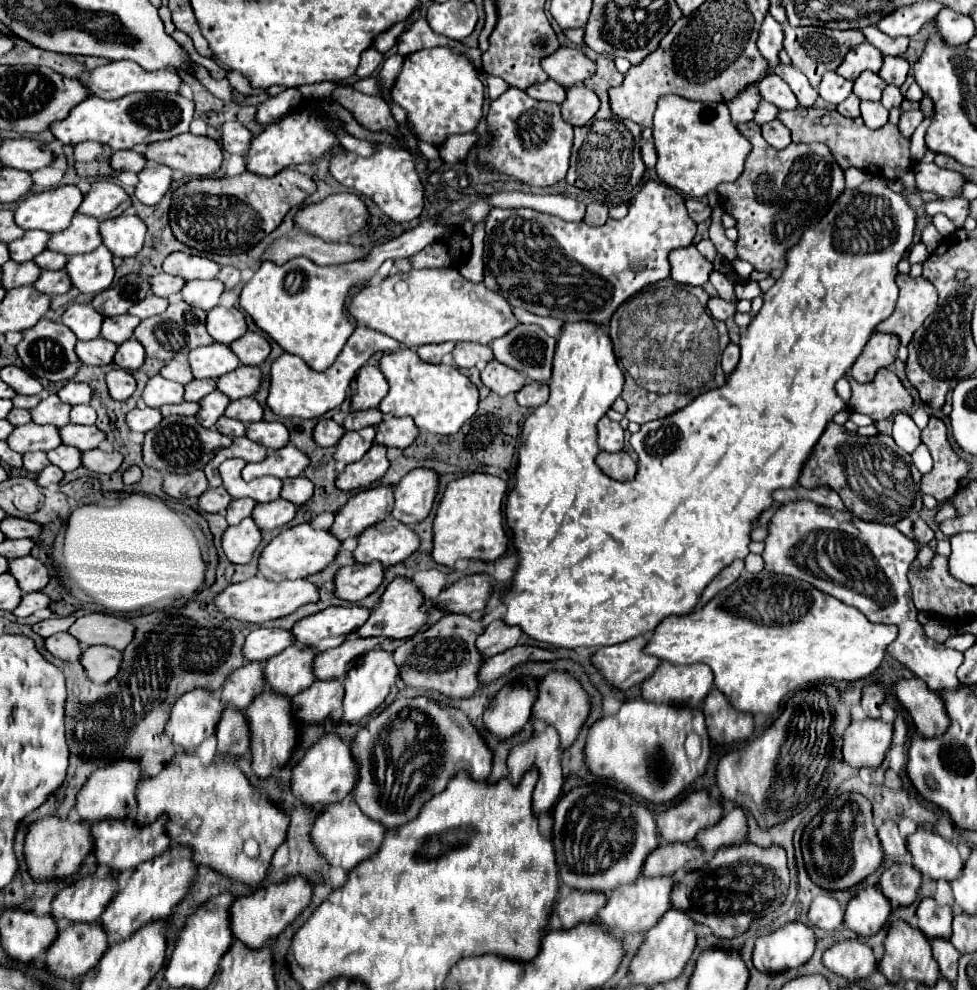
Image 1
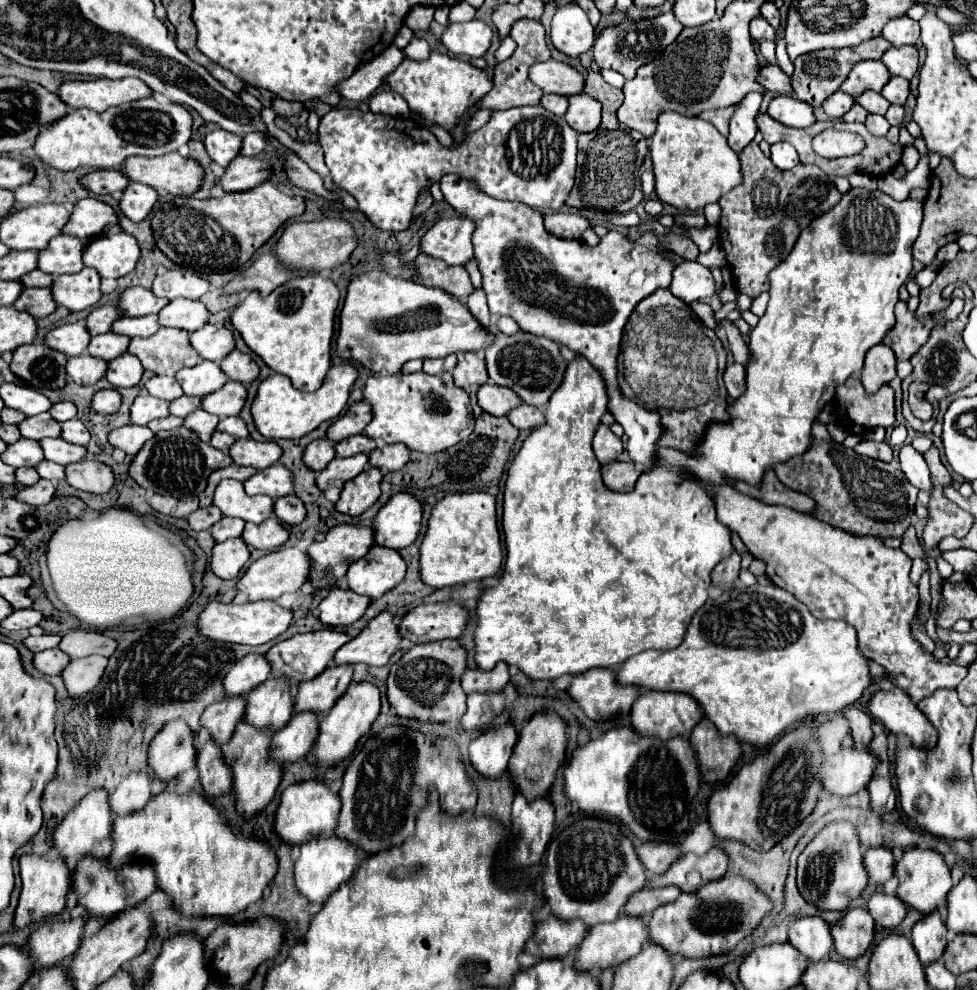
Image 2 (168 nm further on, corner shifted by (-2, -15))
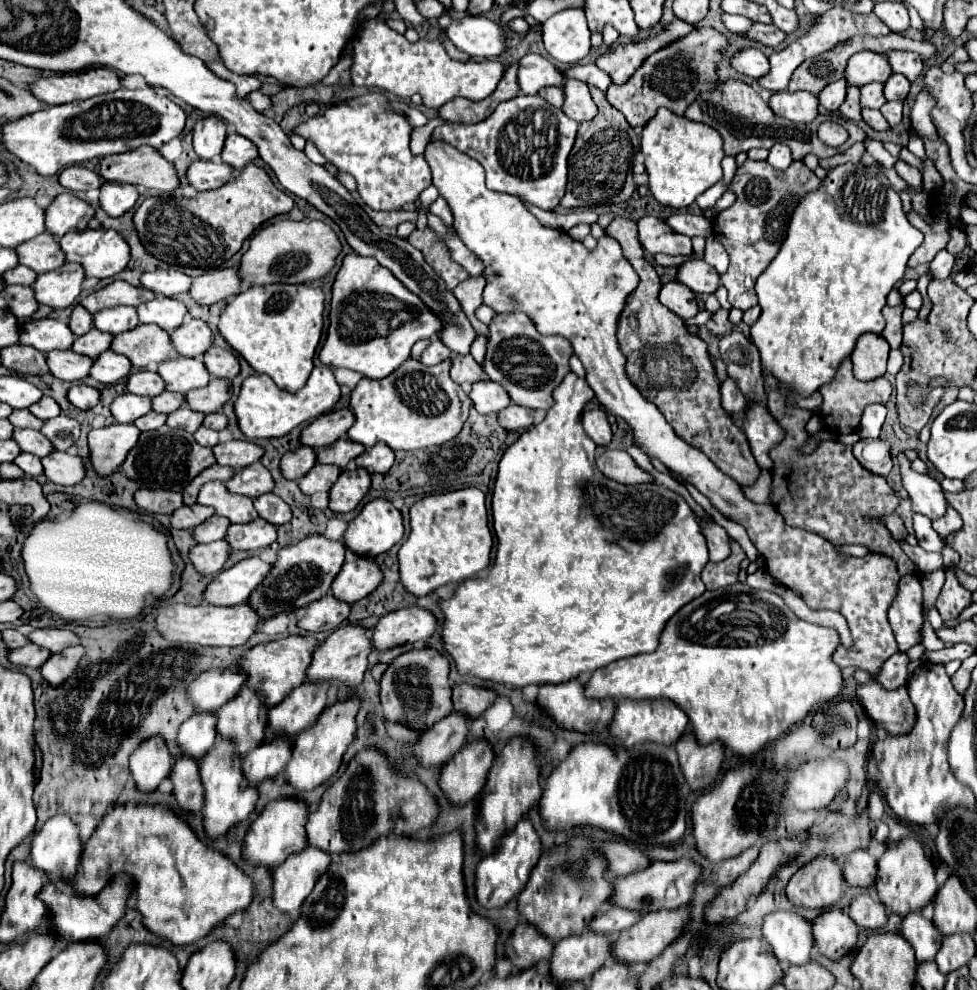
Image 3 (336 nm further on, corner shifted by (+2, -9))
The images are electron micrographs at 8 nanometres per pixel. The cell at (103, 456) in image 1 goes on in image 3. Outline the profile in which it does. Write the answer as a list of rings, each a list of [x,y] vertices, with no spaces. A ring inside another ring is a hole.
[[[52,452],[50,456],[42,458],[44,474],[54,484],[74,486],[86,478],[86,464],[80,456],[70,456],[66,452]]]

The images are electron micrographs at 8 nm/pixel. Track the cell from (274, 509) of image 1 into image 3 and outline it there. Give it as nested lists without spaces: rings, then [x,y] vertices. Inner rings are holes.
[[[256,518],[250,524],[232,524],[226,534],[226,540],[234,550],[266,548],[276,538],[278,538],[276,526],[262,518]]]

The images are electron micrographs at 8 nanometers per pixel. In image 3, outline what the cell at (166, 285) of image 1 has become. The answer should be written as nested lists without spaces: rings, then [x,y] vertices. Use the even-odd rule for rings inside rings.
[[[114,280],[106,288],[82,298],[80,304],[90,314],[96,314],[104,308],[114,308],[114,306],[140,306],[142,302],[150,302],[154,298],[156,294],[152,290],[146,290],[142,286],[132,286],[126,280]]]

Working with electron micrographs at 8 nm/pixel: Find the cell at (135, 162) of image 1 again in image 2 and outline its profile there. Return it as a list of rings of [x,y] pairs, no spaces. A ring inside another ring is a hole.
[[[94,170],[80,178],[80,186],[88,188],[94,194],[112,194],[122,192],[128,180],[120,170]]]

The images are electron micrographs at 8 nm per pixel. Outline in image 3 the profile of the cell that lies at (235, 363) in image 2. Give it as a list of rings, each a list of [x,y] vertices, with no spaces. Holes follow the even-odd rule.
[[[212,346],[206,354],[204,354],[204,364],[208,368],[208,372],[216,378],[228,378],[228,380],[234,380],[240,372],[240,362],[238,358],[230,352],[230,350],[224,350],[224,348],[216,348]]]

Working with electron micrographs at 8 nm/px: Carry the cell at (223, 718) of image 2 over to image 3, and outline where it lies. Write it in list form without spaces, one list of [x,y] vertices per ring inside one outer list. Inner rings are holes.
[[[194,714],[180,726],[176,742],[186,754],[192,758],[202,758],[206,750],[210,750],[218,736],[218,730],[214,730],[218,722],[216,718],[216,714]]]

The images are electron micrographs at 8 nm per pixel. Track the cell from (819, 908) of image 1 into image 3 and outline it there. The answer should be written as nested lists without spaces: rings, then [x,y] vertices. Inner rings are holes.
[[[772,912],[764,918],[762,934],[782,966],[810,962],[810,950],[814,948],[810,926],[812,922],[796,912]]]

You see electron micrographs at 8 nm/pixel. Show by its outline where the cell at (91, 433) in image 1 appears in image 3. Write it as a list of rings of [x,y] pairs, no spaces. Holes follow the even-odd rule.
[[[16,428],[14,440],[22,448],[22,452],[30,452],[30,454],[34,454],[34,452],[54,452],[54,446],[50,446],[50,440],[44,434],[40,434],[38,430]]]

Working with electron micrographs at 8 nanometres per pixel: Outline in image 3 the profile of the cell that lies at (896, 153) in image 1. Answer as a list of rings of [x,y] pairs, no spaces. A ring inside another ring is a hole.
[[[728,80],[728,82],[722,82],[722,94],[720,94],[720,90],[716,90],[716,92],[698,96],[698,98],[688,106],[686,118],[696,120],[696,122],[706,122],[706,124],[712,126],[714,130],[718,130],[720,136],[722,136],[722,140],[724,140],[724,152],[726,152],[726,154],[732,154],[732,156],[736,156],[738,152],[748,152],[750,148],[772,148],[774,144],[782,142],[782,144],[790,146],[794,160],[802,160],[802,158],[808,156],[808,154],[816,154],[818,158],[830,158],[830,156],[834,156],[834,154],[838,154],[838,152],[844,152],[844,150],[850,148],[854,142],[866,138],[866,132],[864,132],[860,126],[856,126],[852,120],[846,120],[846,118],[842,120],[842,118],[830,116],[830,114],[826,114],[826,116],[820,114],[820,116],[818,116],[814,122],[810,122],[810,124],[794,124],[794,122],[790,122],[790,120],[786,120],[786,118],[780,118],[780,116],[776,116],[776,114],[770,110],[770,106],[760,98],[758,90],[756,90],[754,86],[742,82],[742,80]],[[824,120],[838,120],[838,122],[844,124],[844,128],[846,128],[848,134],[850,134],[850,138],[848,138],[848,142],[846,142],[844,146],[840,146],[840,148],[828,148],[826,144],[822,144],[822,142],[816,138],[816,126],[818,126],[820,122],[824,122]]]

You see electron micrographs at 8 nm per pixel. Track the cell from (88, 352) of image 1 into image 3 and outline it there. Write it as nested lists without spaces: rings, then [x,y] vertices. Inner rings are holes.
[[[52,350],[46,354],[48,358],[48,366],[50,372],[66,382],[74,382],[74,380],[82,380],[90,374],[90,366],[94,364],[94,360],[90,356],[78,354],[74,350]]]

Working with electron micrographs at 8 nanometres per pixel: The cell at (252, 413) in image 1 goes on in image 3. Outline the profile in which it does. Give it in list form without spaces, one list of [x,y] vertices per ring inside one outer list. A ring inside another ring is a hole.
[[[214,412],[204,418],[204,426],[214,428],[214,430],[224,430],[228,426],[228,418],[224,416],[224,412]]]

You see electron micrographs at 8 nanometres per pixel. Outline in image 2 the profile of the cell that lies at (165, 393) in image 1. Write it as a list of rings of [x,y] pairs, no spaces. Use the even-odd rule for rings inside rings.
[[[142,392],[134,400],[134,404],[130,406],[130,420],[132,420],[132,424],[138,424],[138,426],[144,426],[154,418],[164,418],[168,414],[170,414],[168,412],[168,402],[158,400],[158,398],[154,398],[146,392]]]

